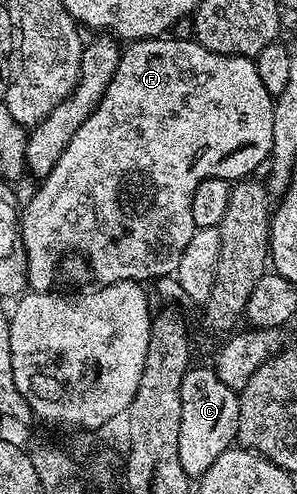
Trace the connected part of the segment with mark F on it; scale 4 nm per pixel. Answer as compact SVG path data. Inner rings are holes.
M149 38L146 40L131 41L121 51L118 70L114 70L114 78L102 102L78 126L74 138L62 150L56 165L50 170L48 176L39 181L40 189L28 200L28 205L23 205L20 212L20 233L26 250L26 264L28 274L28 288L33 292L53 291L52 284L58 280L58 273L64 263L64 257L69 254L83 253L93 277L97 276L101 285L113 284L119 280L139 280L141 282L159 282L171 277L178 270L178 262L182 262L182 250L190 243L190 238L196 233L194 214L190 214L190 202L194 202L194 190L198 190L198 182L207 176L223 176L225 178L244 178L260 163L267 161L272 155L274 142L274 114L272 106L274 97L262 86L262 78L258 78L255 59L247 56L227 56L218 54L214 50L206 50L194 38L188 40L168 40L169 38Z

